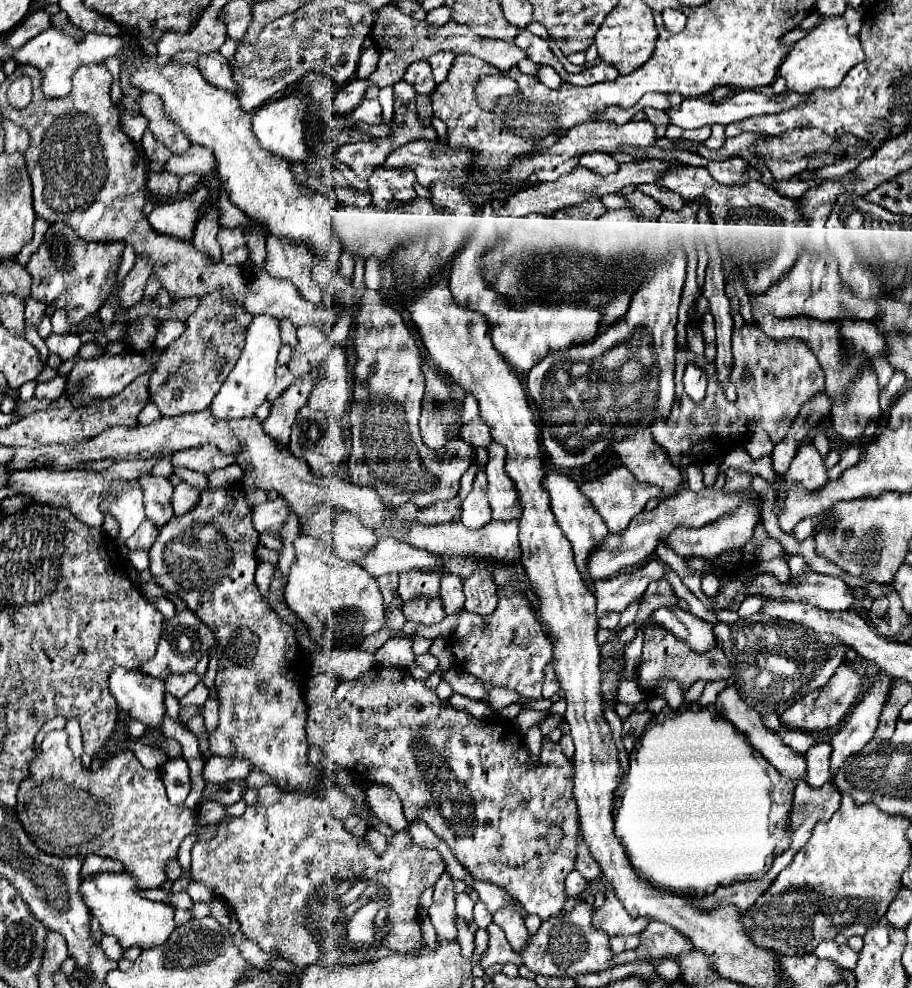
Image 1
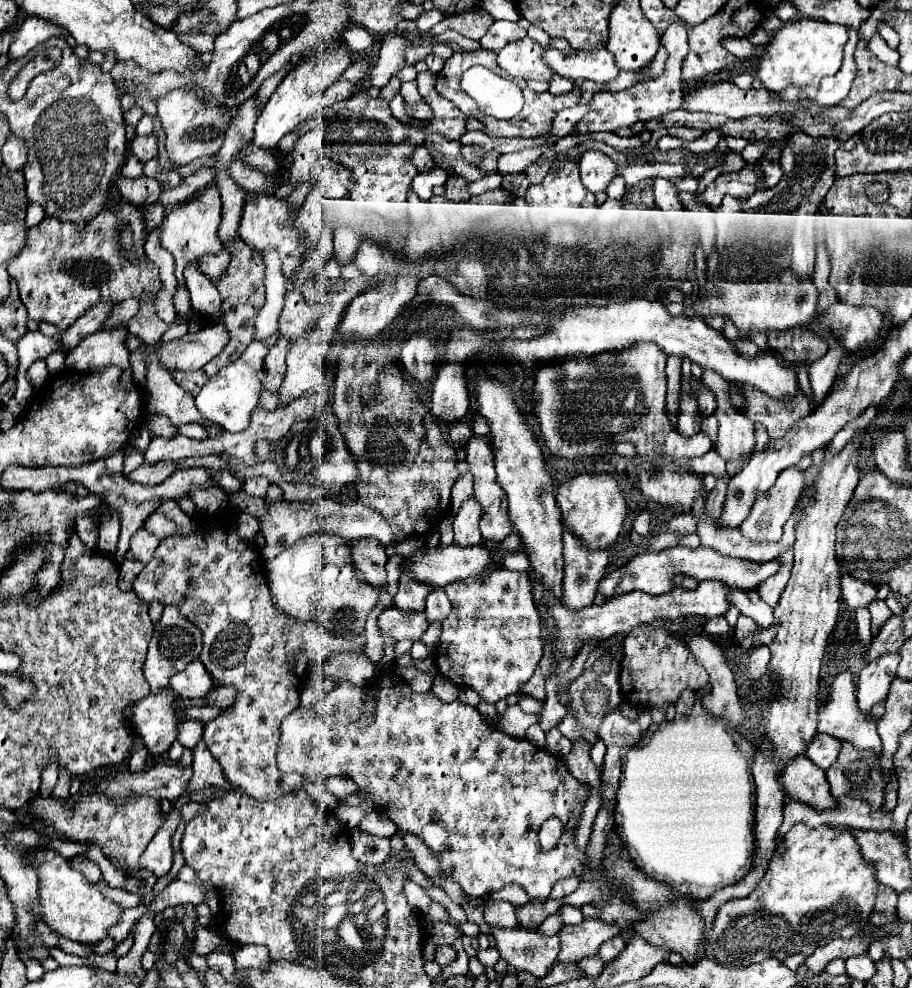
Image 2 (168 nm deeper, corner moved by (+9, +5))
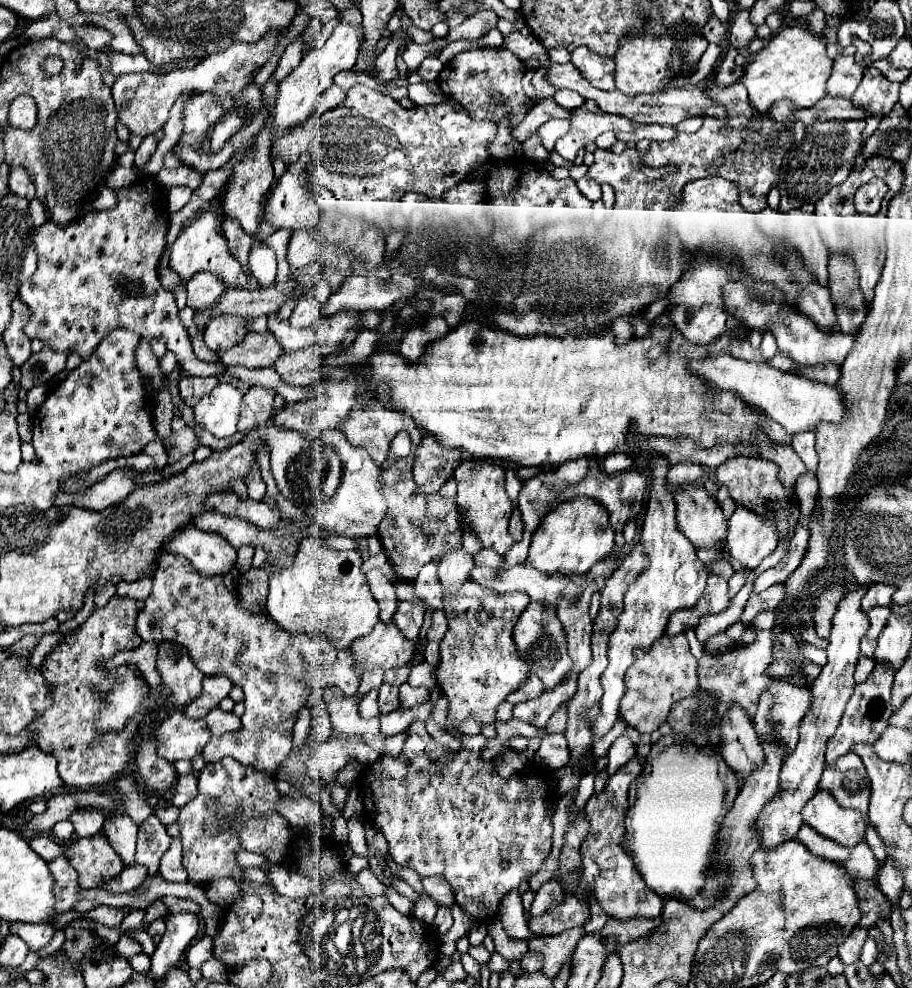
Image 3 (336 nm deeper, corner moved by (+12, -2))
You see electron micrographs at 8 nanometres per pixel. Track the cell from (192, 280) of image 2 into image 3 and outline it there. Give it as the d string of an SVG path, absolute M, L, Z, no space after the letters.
M215 317L209 321L205 329L205 343L213 353L219 353L219 349L229 349L231 345L239 345L243 337L247 335L247 325L241 317Z

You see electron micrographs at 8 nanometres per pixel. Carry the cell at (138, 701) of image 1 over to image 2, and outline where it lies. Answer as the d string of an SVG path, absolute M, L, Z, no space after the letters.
M170 688L162 694L150 694L130 706L134 730L142 736L144 746L152 754L164 754L176 740L176 712L172 710L174 692Z

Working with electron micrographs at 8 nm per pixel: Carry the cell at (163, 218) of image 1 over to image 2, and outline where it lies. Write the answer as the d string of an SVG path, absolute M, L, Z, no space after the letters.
M214 184L204 188L204 192L196 194L194 198L186 200L184 204L178 204L178 206L170 208L166 212L166 216L162 218L162 222L158 226L160 244L176 260L176 278L178 278L180 286L184 284L182 270L186 268L186 264L190 260L196 260L196 258L200 258L204 254L216 254L218 250L222 250L222 242L216 236L218 224L220 224L220 194L218 194L218 188Z

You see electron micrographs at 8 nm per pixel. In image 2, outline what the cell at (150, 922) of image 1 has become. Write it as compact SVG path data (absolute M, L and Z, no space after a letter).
M38 850L34 852L34 866L38 870L38 896L42 904L40 918L52 926L60 936L78 940L82 944L98 944L102 938L108 936L108 930L114 928L124 908L108 898L102 896L102 890L98 884L86 882L86 876L70 866L68 860L64 860L54 850Z

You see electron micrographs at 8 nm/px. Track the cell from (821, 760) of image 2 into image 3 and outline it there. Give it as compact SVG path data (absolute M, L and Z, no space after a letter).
M875 661L875 669L873 673L867 677L867 681L863 681L861 685L855 687L845 713L841 717L841 725L837 727L835 735L829 739L827 743L827 753L825 753L825 763L833 765L837 761L837 757L845 755L851 745L855 743L875 743L879 739L879 733L883 733L883 729L887 729L887 719L891 717L891 685L893 685L893 677L895 671L891 669L891 665L887 665L887 661Z

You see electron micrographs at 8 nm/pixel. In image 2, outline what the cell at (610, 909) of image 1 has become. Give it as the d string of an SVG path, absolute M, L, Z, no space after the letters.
M584 918L576 926L564 926L560 930L562 950L560 962L580 962L586 956L594 956L598 946L614 936L618 936L618 926L608 926L600 918Z

